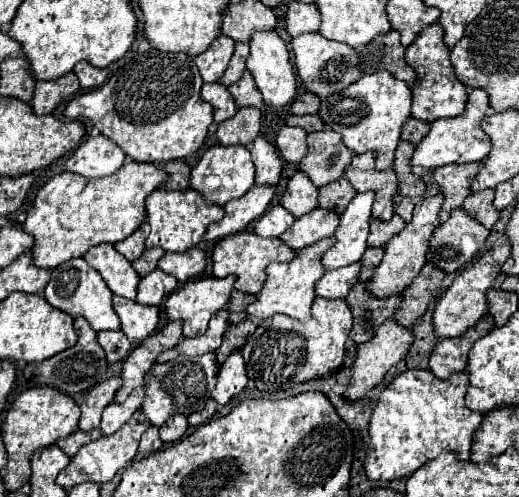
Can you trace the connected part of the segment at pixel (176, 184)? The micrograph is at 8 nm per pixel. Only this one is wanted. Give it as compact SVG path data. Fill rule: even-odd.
M170 161L170 163L158 163L160 169L166 171L168 181L164 181L166 189L186 189L188 187L188 177L190 177L190 167L184 161Z

